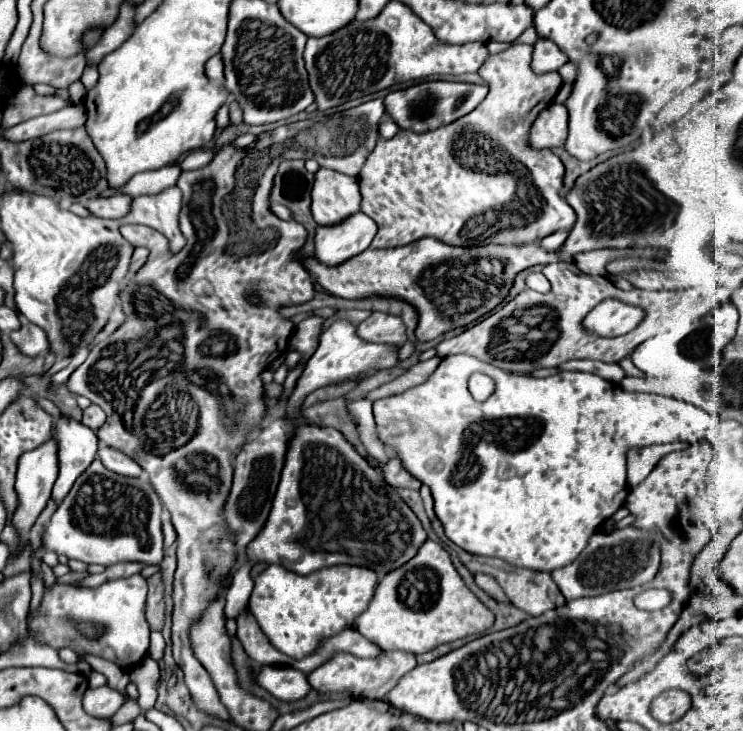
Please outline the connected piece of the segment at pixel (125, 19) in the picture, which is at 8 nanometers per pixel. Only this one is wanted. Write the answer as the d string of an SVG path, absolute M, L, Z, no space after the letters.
M122 5L118 21L110 29L106 29L104 35L100 37L100 41L86 53L86 63L88 65L90 63L98 65L102 61L102 57L112 53L120 43L124 43L132 35L132 31L134 31L132 17L134 17L134 7L132 5Z

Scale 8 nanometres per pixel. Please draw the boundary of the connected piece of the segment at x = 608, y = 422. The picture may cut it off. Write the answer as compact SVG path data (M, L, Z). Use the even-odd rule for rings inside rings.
M450 355L442 359L438 369L424 381L422 385L416 385L400 395L392 395L386 399L374 401L374 419L378 427L378 437L384 443L388 451L394 451L396 457L402 461L402 467L414 475L418 481L430 487L434 497L434 511L436 517L442 521L446 537L462 547L464 551L472 555L484 555L484 557L498 557L508 561L514 567L534 569L534 571L548 571L562 569L578 559L578 555L586 549L588 539L598 531L598 527L610 519L626 501L628 497L628 485L626 485L626 451L630 447L642 447L642 445L656 445L656 443L674 443L674 441L686 441L696 443L704 437L704 431L718 423L718 417L672 397L652 395L652 393L628 393L620 385L614 385L598 375L592 373L574 373L574 371L562 371L558 375L550 375L544 379L528 377L528 375L508 375L506 371L496 369L490 363L482 363L480 359L472 355ZM472 373L484 373L496 381L494 393L486 401L476 401L472 393L468 391L468 379Z

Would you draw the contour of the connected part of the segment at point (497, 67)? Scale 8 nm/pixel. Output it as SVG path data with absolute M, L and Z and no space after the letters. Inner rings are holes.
M512 43L506 51L490 55L478 69L478 75L488 83L490 93L474 111L434 131L420 135L412 131L398 131L392 139L378 139L358 175L362 195L360 211L378 225L378 233L372 239L372 249L408 245L420 237L434 237L454 247L528 245L560 229L570 231L574 227L576 213L566 199L558 195L564 177L562 161L550 149L534 149L528 143L530 127L534 123L532 119L536 119L538 113L552 103L554 95L558 93L556 87L562 87L562 77L556 71L536 75L530 69L530 61L532 45ZM512 161L524 165L540 195L512 193Z

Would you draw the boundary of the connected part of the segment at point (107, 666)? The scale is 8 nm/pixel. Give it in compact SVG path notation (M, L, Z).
M87 655L85 661L97 672L103 673L107 685L127 696L126 686L130 682L129 674L122 671L115 663L97 656Z

